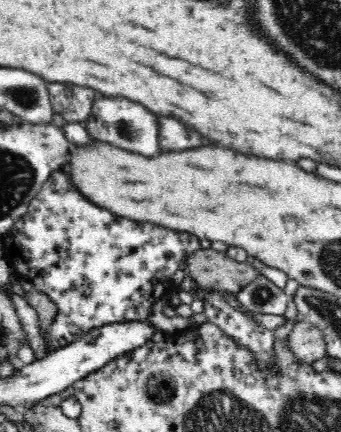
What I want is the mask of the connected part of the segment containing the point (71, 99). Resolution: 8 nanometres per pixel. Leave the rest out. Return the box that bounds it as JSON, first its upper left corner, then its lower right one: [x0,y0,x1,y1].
[48,82,99,123]

